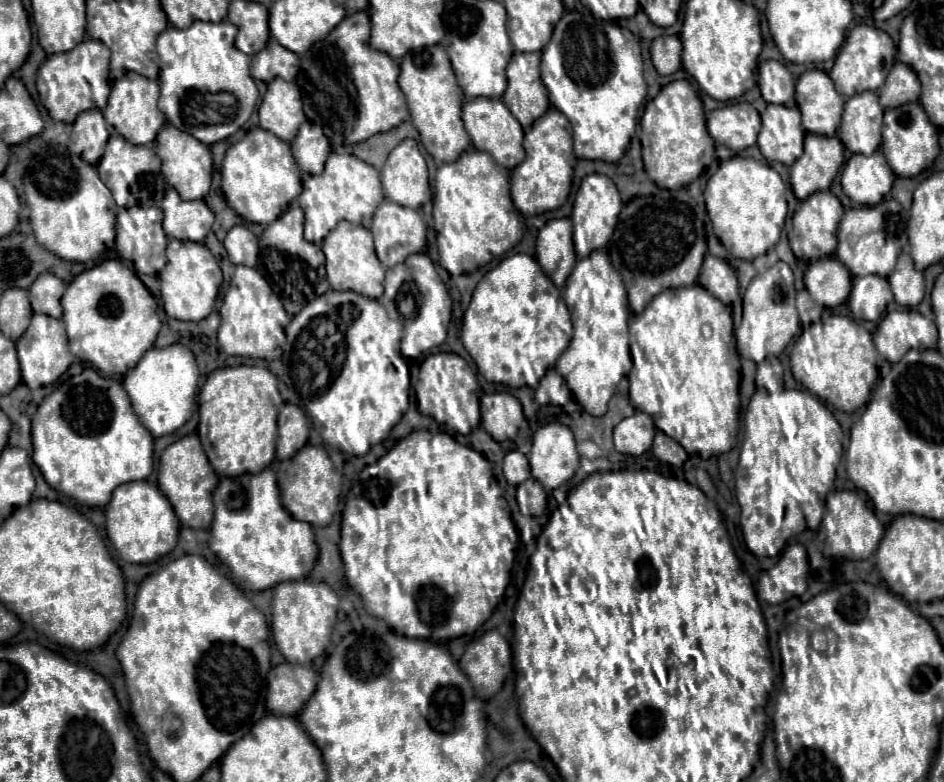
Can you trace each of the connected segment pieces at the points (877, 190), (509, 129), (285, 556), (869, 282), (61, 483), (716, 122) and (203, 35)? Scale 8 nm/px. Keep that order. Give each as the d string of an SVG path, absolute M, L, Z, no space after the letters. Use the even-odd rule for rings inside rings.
M881 151L873 155L853 155L841 173L845 195L859 205L879 205L891 191L895 173L887 165Z
M477 97L463 105L463 123L465 129L479 151L487 151L501 167L515 169L525 153L523 153L523 129L515 117L511 117L511 111L503 105L501 99L489 99L489 97Z
M263 469L263 473L257 475L221 479L219 487L215 489L215 519L211 525L209 547L231 569L235 583L243 591L263 591L283 581L303 579L311 573L319 555L311 525L293 519L285 511L281 503L281 489L277 485L277 475L273 469Z
M867 275L853 279L853 291L849 297L849 307L855 319L875 321L887 309L887 303L893 301L891 287L885 277Z
M87 367L77 377L69 377L49 397L45 397L33 417L31 435L35 449L33 461L41 469L45 481L55 491L89 507L105 507L119 485L147 479L153 471L153 435L139 421L123 385L115 379L101 377L93 367Z
M743 101L711 111L707 115L707 129L717 143L741 151L757 143L761 117L751 103Z
M195 21L189 29L169 27L159 35L157 41L157 53L161 59L159 109L165 113L171 125L193 135L205 145L213 145L233 135L251 117L257 105L259 91L249 73L249 57L245 53L239 53L233 41L235 41L235 25L231 25L229 21L221 23ZM203 93L207 95L231 93L237 101L237 105L233 107L233 117L229 117L231 121L227 121L225 115L219 113L219 109L207 113L209 103L203 101L201 97ZM195 105L199 105L199 109L195 109Z

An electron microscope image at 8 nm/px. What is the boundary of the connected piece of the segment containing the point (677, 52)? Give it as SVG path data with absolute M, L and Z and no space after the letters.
M657 37L651 45L651 61L659 75L671 75L681 69L681 41L679 37Z

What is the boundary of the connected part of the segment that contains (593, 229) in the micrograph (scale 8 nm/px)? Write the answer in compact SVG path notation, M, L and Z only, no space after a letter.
M587 175L581 181L581 187L577 191L575 197L575 205L573 205L573 213L571 213L571 221L573 221L573 243L575 243L575 251L577 257L587 257L591 251L603 249L611 239L611 233L615 231L617 225L617 217L621 213L621 197L619 191L615 187L615 183L607 177L607 175Z

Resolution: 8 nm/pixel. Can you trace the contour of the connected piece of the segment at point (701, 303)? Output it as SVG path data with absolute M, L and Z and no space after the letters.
M691 285L691 287L679 287L679 289L667 289L663 293L659 293L641 315L635 315L631 319L629 325L629 343L631 343L631 359L633 359L633 369L629 371L627 379L629 379L629 397L631 403L635 407L639 407L641 411L649 413L657 425L657 429L661 429L663 433L667 433L669 437L673 437L675 441L679 441L681 446L688 453L689 456L699 456L703 459L709 459L714 455L721 455L727 453L737 439L737 427L739 427L739 363L735 359L735 351L731 347L735 347L735 335L731 331L733 327L733 319L731 319L731 311L725 311L725 305L711 297L711 293L707 293L701 285Z

